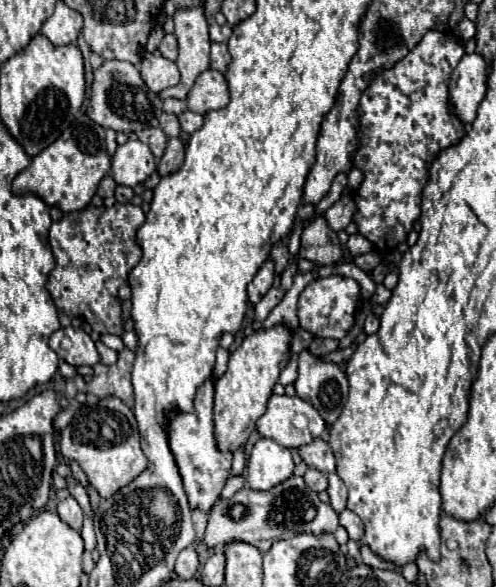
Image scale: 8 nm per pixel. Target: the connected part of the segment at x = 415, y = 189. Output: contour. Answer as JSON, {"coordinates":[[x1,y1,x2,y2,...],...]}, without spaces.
{"coordinates":[[429,31,429,35,425,35,425,39,421,39,421,43,403,61,399,61,391,71,377,75,377,79,361,95,361,147,357,149,355,165,363,171,365,179,355,191,357,213,353,221,357,225,357,233,369,239,377,249,387,249,389,245,393,249,407,241,407,235,421,213,421,191,425,181,429,181,429,169,433,161,443,149,457,145,465,135,463,123,449,113,449,79,463,55,463,43,457,43,451,31]]}

